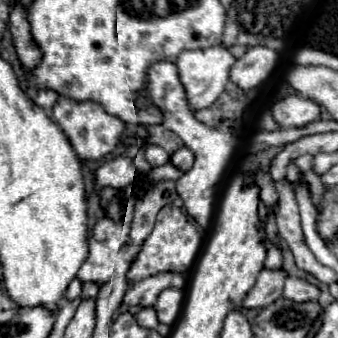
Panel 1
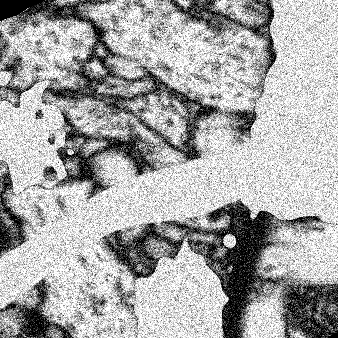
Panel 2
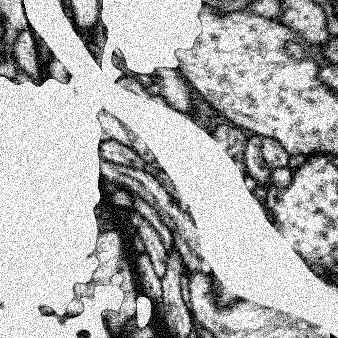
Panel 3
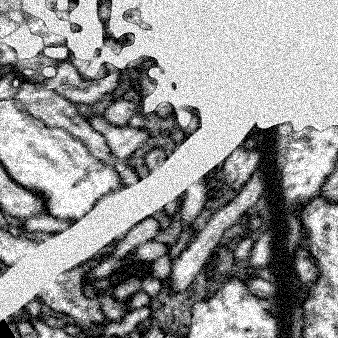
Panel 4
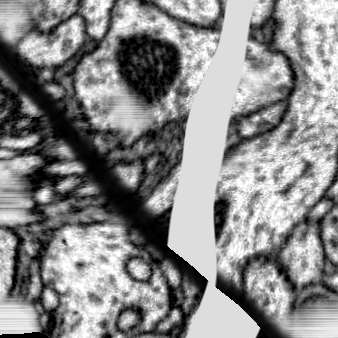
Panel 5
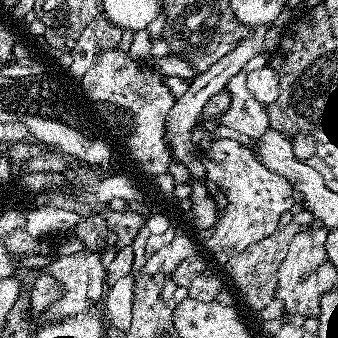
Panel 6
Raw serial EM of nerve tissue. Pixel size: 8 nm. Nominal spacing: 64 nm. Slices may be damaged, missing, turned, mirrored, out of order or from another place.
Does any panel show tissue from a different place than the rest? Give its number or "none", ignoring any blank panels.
6

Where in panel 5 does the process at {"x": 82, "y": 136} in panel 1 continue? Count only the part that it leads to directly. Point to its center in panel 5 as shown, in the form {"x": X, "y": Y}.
{"x": 41, "y": 51}

